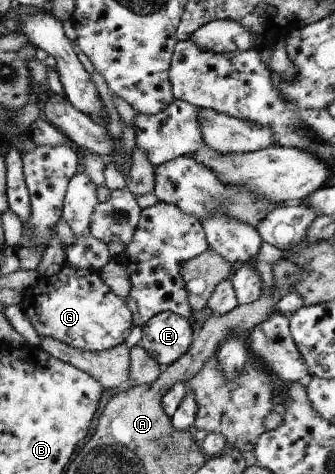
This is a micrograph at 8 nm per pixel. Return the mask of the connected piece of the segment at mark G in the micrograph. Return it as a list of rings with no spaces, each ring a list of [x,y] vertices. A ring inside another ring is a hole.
[[[64,264],[59,274],[41,276],[35,286],[31,287],[26,302],[22,305],[24,313],[38,335],[52,336],[76,349],[91,346],[93,352],[101,352],[125,342],[133,326],[132,312],[126,301],[119,298],[100,277],[100,273],[80,269]]]

